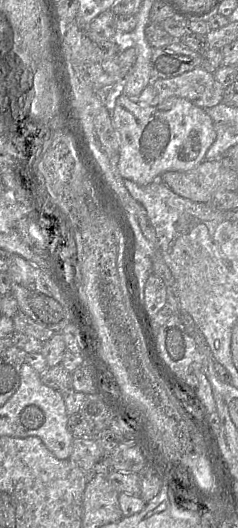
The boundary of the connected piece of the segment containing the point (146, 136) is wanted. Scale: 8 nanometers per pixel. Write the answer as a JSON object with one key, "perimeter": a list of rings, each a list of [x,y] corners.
{"perimeter":[[[121,94],[116,99],[111,120],[113,128],[118,133],[118,172],[123,179],[138,185],[148,185],[167,171],[184,172],[195,168],[204,161],[206,152],[216,139],[213,121],[205,109],[179,97],[169,97],[157,106],[142,107],[137,103],[137,98]]]}

